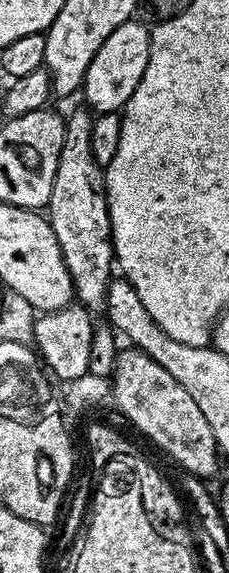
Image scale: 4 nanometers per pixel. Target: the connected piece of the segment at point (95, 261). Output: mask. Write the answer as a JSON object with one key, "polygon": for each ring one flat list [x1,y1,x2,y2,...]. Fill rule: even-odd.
{"polygon":[[85,108,82,109,65,118,66,134,48,204,48,220,60,243,68,275,74,284,77,304,97,311,105,306,108,283,116,269,116,258,114,243,110,240,110,208,106,202,104,169,96,163,92,151,95,118]]}

